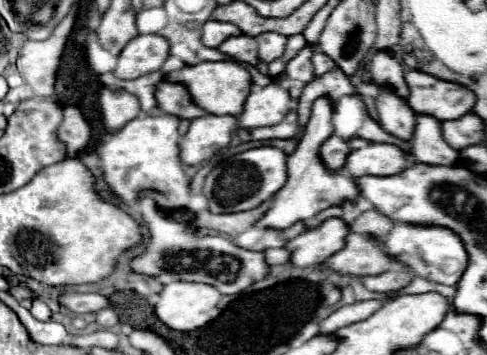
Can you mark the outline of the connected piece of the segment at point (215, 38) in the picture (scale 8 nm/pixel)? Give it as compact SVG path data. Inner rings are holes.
M208 21L204 25L204 31L202 31L202 43L206 47L218 47L220 43L224 43L226 39L230 37L238 37L240 35L240 29L232 23L220 23L220 21Z

